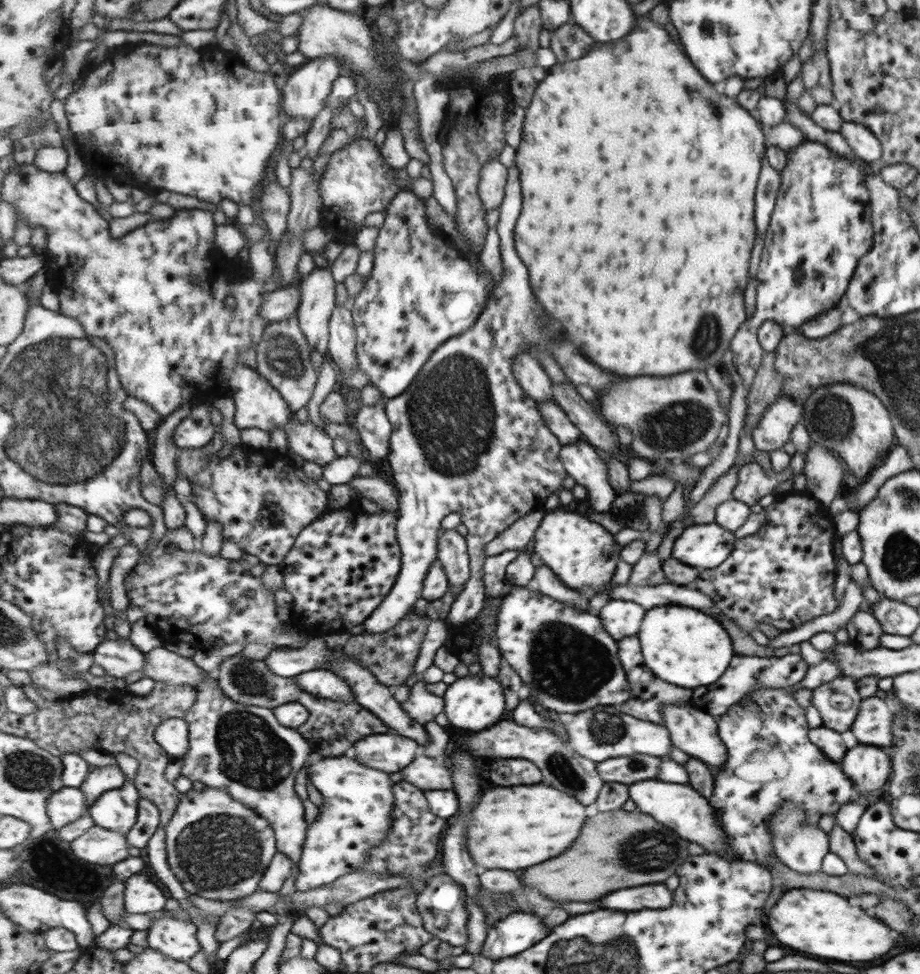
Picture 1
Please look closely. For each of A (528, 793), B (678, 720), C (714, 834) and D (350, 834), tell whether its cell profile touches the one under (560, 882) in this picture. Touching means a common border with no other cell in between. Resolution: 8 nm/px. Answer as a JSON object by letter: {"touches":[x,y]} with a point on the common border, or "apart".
{"A":{"touches":[562,852]},"B":"apart","C":{"touches":[660,823]},"D":"apart"}

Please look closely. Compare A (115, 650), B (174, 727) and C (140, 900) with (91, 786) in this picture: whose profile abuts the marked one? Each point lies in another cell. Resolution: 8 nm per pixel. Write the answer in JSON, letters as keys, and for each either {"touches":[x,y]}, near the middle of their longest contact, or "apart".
{"A":"apart","B":"apart","C":"apart"}

